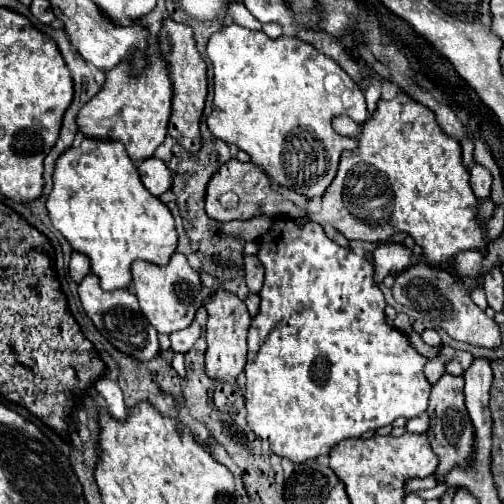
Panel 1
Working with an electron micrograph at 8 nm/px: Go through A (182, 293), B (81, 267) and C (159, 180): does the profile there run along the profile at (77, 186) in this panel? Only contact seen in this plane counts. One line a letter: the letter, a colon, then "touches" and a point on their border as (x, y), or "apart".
A: touches (147, 261)
B: touches (87, 257)
C: touches (143, 183)

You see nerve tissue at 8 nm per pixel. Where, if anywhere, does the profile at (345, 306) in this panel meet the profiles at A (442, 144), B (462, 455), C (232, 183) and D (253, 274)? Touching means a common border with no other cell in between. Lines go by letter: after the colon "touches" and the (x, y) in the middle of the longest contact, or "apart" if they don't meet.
A: touches (314, 221)
B: touches (428, 398)
C: touches (284, 216)
D: touches (264, 272)

